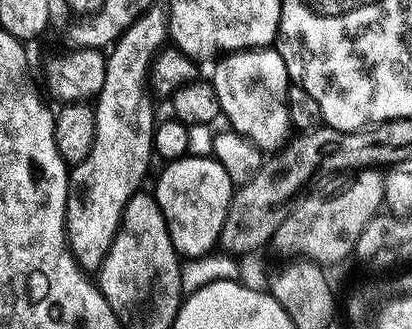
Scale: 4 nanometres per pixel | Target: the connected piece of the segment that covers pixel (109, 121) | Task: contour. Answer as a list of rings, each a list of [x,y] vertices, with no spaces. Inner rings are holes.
[[[150,16],[139,17],[109,50],[104,87],[93,106],[95,141],[87,157],[75,164],[68,173],[70,186],[66,196],[66,244],[78,262],[78,268],[90,275],[97,274],[101,269],[128,199],[143,188],[142,180],[150,173],[148,159],[152,152],[152,137],[149,132],[142,133],[138,126],[138,108],[142,105],[142,85],[144,89],[150,62],[163,48],[168,37],[167,18]]]

